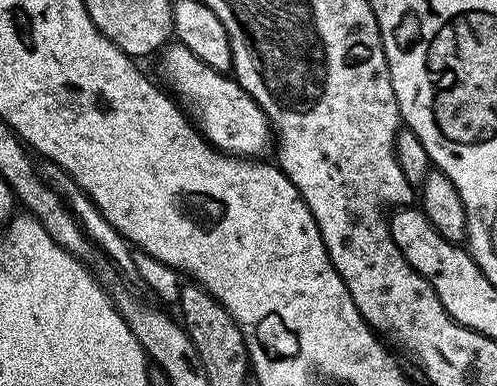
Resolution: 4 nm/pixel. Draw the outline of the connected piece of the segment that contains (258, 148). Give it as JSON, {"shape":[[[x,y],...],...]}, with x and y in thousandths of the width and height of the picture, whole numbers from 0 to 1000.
{"shape":[[[348,109],[322,137],[324,197],[396,288],[394,319],[431,383],[487,409],[523,407],[545,373],[545,324],[513,262],[497,246],[467,194],[451,197],[427,176],[427,163],[394,145],[374,114]]]}

